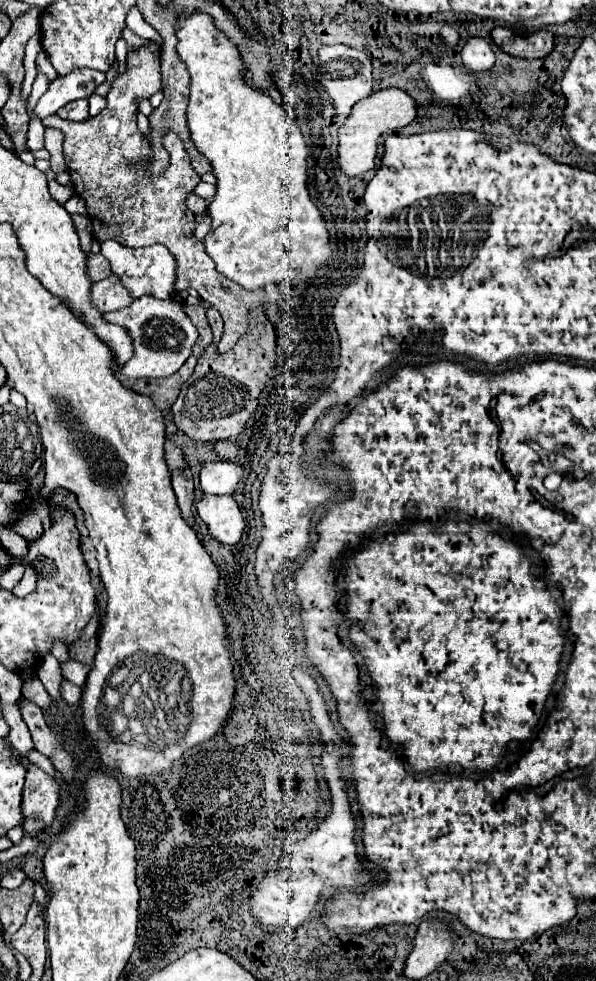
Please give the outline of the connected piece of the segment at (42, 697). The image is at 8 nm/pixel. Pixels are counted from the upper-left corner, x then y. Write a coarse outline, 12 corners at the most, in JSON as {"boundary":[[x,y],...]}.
{"boundary":[[41,680],[23,682],[23,696],[43,710],[53,704]]}

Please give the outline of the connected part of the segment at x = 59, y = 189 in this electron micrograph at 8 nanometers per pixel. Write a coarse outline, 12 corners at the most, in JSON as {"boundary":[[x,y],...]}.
{"boundary":[[55,180],[49,182],[49,192],[59,204],[73,196],[69,188]]}

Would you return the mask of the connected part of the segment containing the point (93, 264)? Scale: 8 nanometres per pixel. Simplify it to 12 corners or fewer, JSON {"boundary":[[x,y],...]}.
{"boundary":[[89,254],[89,276],[99,282],[111,274],[109,260]]}

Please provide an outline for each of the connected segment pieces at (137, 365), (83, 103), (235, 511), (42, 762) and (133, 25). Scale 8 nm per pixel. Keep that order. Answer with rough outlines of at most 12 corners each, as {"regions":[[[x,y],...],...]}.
{"regions":[[[141,296],[105,314],[135,354],[115,374],[171,376],[191,356],[195,324],[175,300]],[[73,100],[57,112],[65,120],[87,120],[89,100]],[[203,496],[197,514],[219,542],[237,544],[245,518],[233,496]],[[37,750],[29,752],[29,762],[55,778],[55,768]],[[137,6],[127,14],[127,28],[141,38],[159,36]]]}

